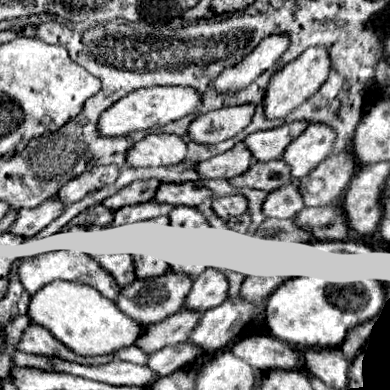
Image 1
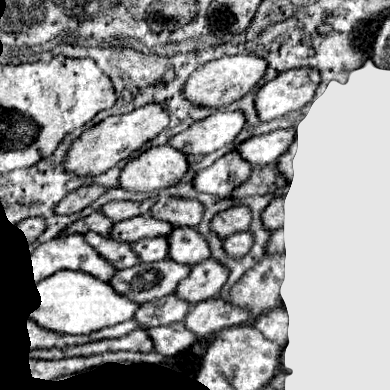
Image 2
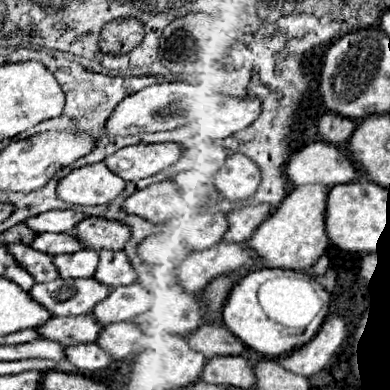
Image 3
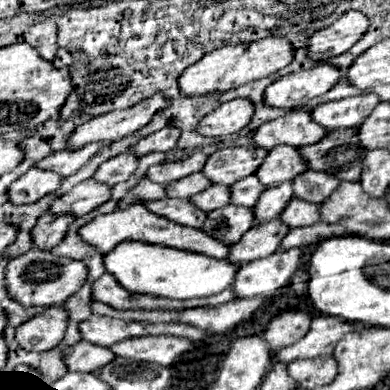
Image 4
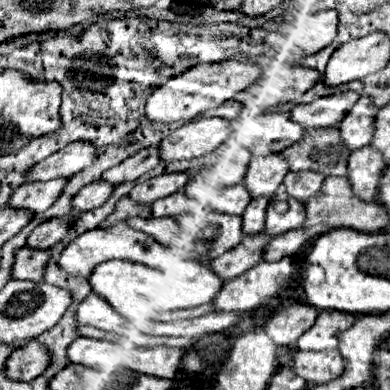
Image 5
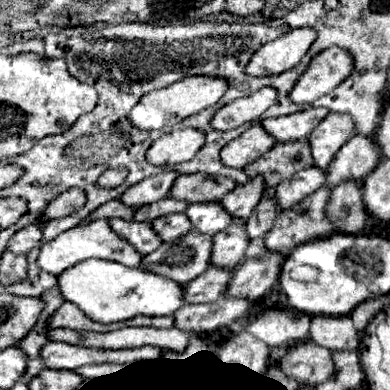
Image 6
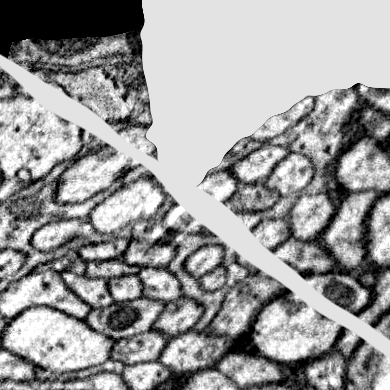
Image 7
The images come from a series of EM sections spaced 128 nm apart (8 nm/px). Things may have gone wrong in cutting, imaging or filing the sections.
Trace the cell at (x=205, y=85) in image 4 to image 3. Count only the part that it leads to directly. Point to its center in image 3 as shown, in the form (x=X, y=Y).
(x=25, y=167)

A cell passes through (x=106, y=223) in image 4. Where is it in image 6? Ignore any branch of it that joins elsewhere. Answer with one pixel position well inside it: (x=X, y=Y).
(x=98, y=241)

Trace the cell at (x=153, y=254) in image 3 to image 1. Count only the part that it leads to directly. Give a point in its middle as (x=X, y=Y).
(x=227, y=207)

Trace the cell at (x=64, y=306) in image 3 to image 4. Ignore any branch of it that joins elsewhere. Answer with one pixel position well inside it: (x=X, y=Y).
(x=228, y=224)

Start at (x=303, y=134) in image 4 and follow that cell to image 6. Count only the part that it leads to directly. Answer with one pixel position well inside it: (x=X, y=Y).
(x=252, y=144)

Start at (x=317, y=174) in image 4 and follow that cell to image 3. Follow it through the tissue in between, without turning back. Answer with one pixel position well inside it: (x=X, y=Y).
(x=204, y=232)

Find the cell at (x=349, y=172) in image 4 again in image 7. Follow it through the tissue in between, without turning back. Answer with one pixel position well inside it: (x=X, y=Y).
(x=250, y=198)

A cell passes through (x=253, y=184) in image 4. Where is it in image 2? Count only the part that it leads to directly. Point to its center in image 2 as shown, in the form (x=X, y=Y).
(x=186, y=246)

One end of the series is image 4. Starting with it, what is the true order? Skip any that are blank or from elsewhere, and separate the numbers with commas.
4, 5, 6, 1, 7, 2, 3

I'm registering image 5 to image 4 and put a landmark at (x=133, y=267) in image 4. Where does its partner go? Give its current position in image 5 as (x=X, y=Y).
(x=133, y=282)

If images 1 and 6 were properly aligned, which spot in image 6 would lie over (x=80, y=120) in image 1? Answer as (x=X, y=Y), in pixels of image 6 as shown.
(x=85, y=129)

